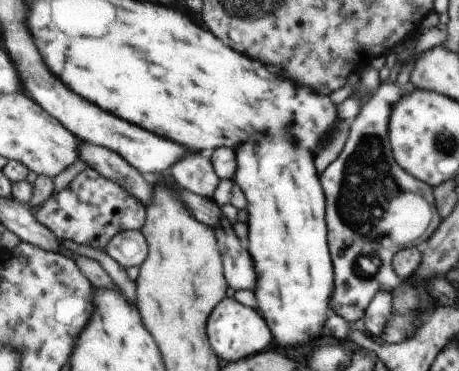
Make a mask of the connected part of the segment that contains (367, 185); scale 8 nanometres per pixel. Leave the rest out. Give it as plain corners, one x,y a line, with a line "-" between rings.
394,83
380,84
367,101
363,102
360,111
349,124
349,132
342,152
322,172
322,188
326,188
326,204
330,204
330,208
326,208
326,216
330,216
330,252
334,260
332,311
347,323
364,318
370,302
378,292
392,293
398,288
402,280
394,272
393,257
401,249
422,247
441,222
433,204
433,188
402,170
393,160
392,146
389,145
388,125
392,109
409,90
409,85
405,87

